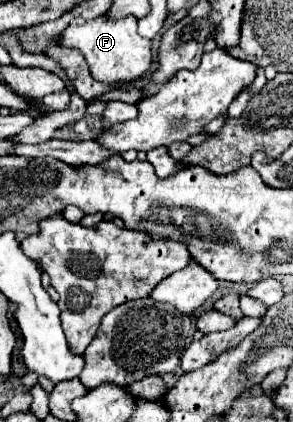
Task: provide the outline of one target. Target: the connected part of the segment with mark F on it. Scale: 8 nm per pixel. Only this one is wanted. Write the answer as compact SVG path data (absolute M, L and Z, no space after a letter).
M101 16L95 20L73 18L73 22L69 22L69 26L57 36L57 42L63 48L79 50L85 56L91 74L99 82L111 86L123 86L125 82L137 80L151 66L151 42L137 34L137 18L133 16L125 16L125 18Z

